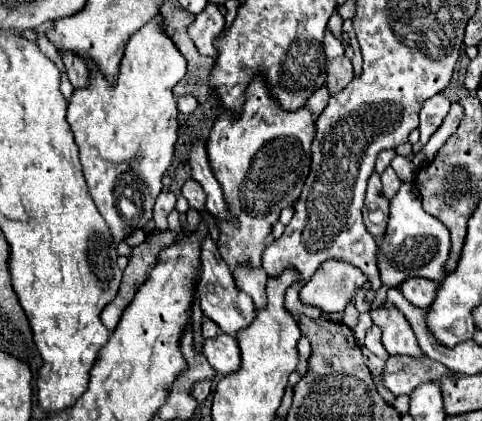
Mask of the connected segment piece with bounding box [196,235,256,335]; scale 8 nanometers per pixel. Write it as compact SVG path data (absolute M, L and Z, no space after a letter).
M210 235L204 239L202 243L202 273L200 273L200 283L196 287L196 295L200 299L200 307L202 307L202 313L212 319L224 333L228 335L236 335L240 329L248 327L254 319L254 301L236 287L234 283L234 277L230 273L230 267L222 261L220 253L218 253L218 247L216 243L210 239Z

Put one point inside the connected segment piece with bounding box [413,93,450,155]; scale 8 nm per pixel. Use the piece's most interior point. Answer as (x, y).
(434, 110)

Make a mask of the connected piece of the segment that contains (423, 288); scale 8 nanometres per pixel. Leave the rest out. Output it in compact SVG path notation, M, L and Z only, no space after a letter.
M414 277L414 279L410 279L410 281L404 281L404 283L400 285L400 289L402 289L404 297L406 297L412 305L416 305L416 307L420 307L420 309L428 309L428 307L434 303L436 291L438 291L438 287L436 287L434 281L428 281L428 279L422 279L422 277L420 277L420 279Z

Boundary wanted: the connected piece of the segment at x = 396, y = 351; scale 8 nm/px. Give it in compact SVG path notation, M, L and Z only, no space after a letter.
M388 305L388 309L376 307L376 309L372 309L372 319L382 329L382 343L390 355L394 355L394 357L408 355L414 359L426 357L424 351L420 351L420 345L414 337L412 327L408 325L406 317L400 311L392 309L390 305Z

